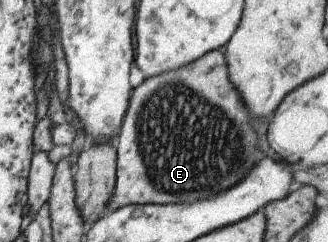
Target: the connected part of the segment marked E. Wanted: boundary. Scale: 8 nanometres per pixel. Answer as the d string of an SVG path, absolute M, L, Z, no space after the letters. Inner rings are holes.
M207 52L199 60L145 78L132 89L114 149L116 181L106 205L111 211L145 202L201 200L243 178L255 162L255 134L227 80L223 54ZM175 142L181 146L175 148Z

